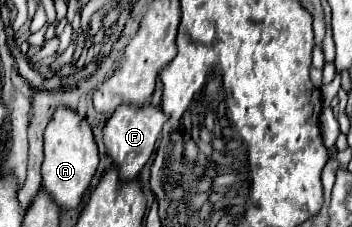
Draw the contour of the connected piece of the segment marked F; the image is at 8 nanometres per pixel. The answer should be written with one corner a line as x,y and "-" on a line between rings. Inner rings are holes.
119,105
115,109
115,113
107,119
105,129
103,129
103,143
105,143
111,159
117,163
121,179
131,181
139,175
143,165
151,159
155,141
161,137
161,129
167,119
169,117
161,111
161,107
153,107
153,105
143,105
143,107

